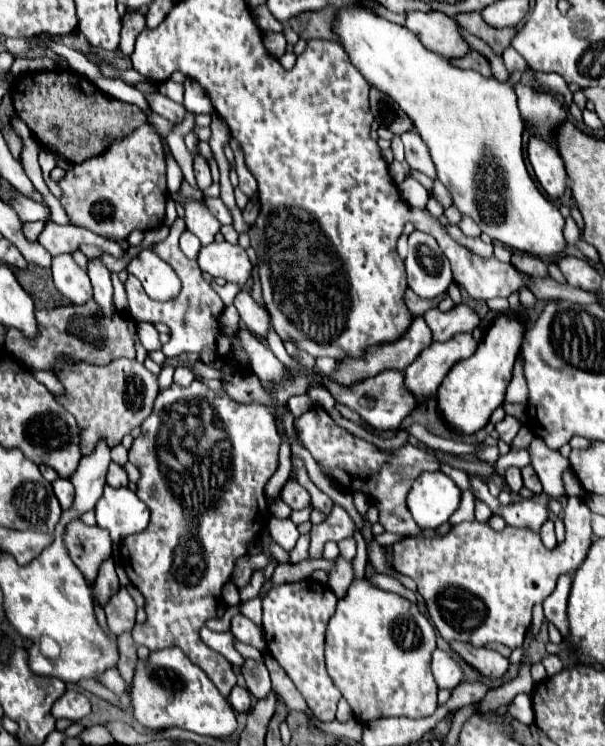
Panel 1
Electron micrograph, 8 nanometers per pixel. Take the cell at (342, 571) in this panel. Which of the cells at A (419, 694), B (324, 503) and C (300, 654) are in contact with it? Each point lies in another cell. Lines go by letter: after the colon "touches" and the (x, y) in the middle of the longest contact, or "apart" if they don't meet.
A: touches (347, 590)
B: apart
C: touches (332, 592)

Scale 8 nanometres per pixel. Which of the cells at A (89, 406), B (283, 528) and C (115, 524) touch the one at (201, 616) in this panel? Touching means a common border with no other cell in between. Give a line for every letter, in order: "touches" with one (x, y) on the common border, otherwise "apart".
A: touches (151, 409)
B: touches (266, 524)
C: touches (148, 520)

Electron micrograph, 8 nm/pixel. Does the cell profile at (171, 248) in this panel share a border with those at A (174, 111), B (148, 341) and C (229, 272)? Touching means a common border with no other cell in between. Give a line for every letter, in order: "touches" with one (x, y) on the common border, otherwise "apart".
A: apart
B: touches (145, 321)
C: touches (198, 266)

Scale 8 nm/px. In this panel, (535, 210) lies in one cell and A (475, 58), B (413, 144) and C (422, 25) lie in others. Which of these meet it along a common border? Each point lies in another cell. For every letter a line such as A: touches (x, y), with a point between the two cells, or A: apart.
A: touches (469, 69)
B: touches (428, 151)
C: touches (423, 45)

